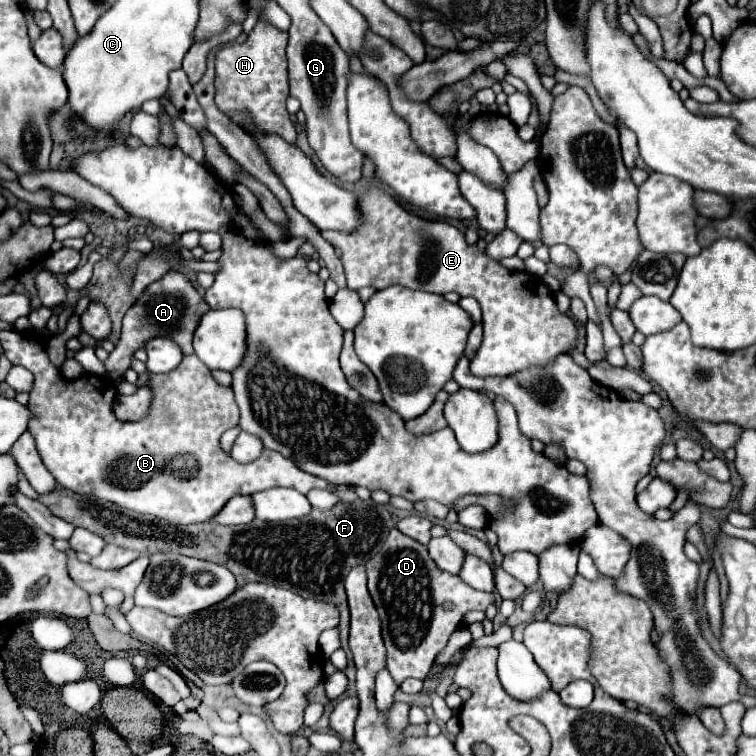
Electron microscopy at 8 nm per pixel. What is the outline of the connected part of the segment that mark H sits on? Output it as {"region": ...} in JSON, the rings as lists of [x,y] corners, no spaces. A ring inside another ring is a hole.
{"region":[[[258,21],[248,33],[248,39],[240,45],[222,47],[216,53],[216,107],[230,119],[234,113],[250,115],[250,121],[258,131],[270,131],[296,145],[296,127],[286,111],[288,99],[288,67],[286,67],[286,43],[288,33],[276,29],[266,21]]]}

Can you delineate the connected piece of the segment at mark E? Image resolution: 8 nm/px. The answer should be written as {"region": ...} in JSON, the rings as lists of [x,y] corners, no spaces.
{"region":[[[366,187],[360,195],[360,211],[364,223],[354,233],[340,233],[340,231],[322,231],[324,239],[332,243],[340,251],[340,259],[346,271],[348,287],[358,291],[360,287],[374,287],[386,289],[390,285],[402,285],[406,289],[420,289],[428,293],[458,293],[458,295],[472,295],[482,307],[482,325],[484,325],[484,339],[470,363],[470,371],[478,377],[490,375],[512,375],[516,371],[526,369],[528,365],[546,365],[554,359],[554,355],[566,353],[570,347],[576,345],[576,325],[568,315],[562,315],[556,307],[552,291],[544,285],[544,281],[530,273],[518,273],[502,267],[494,259],[486,259],[486,253],[480,251],[476,245],[470,247],[464,235],[444,221],[426,221],[418,215],[404,211],[392,197],[386,193]]]}

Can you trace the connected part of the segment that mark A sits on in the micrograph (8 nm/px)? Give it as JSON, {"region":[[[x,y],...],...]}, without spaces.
{"region":[[[166,273],[162,279],[154,281],[144,289],[144,293],[138,297],[138,301],[128,309],[122,321],[122,337],[116,349],[110,353],[110,357],[104,361],[106,375],[118,373],[120,377],[130,367],[130,353],[144,347],[144,343],[152,337],[170,337],[176,341],[184,355],[192,353],[192,333],[198,327],[198,319],[208,311],[210,307],[206,301],[198,295],[198,291],[190,285],[188,277],[182,273]]]}

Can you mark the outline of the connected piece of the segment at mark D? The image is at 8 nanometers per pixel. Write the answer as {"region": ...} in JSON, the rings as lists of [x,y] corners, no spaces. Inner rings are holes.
{"region":[[[398,529],[390,531],[382,551],[366,563],[368,591],[382,619],[382,637],[388,649],[388,671],[400,685],[404,679],[426,679],[430,667],[440,649],[448,643],[448,637],[456,631],[468,611],[486,611],[494,603],[492,593],[482,593],[466,583],[458,575],[438,569],[428,549],[416,543]],[[444,603],[452,603],[452,609],[444,609]]]}

